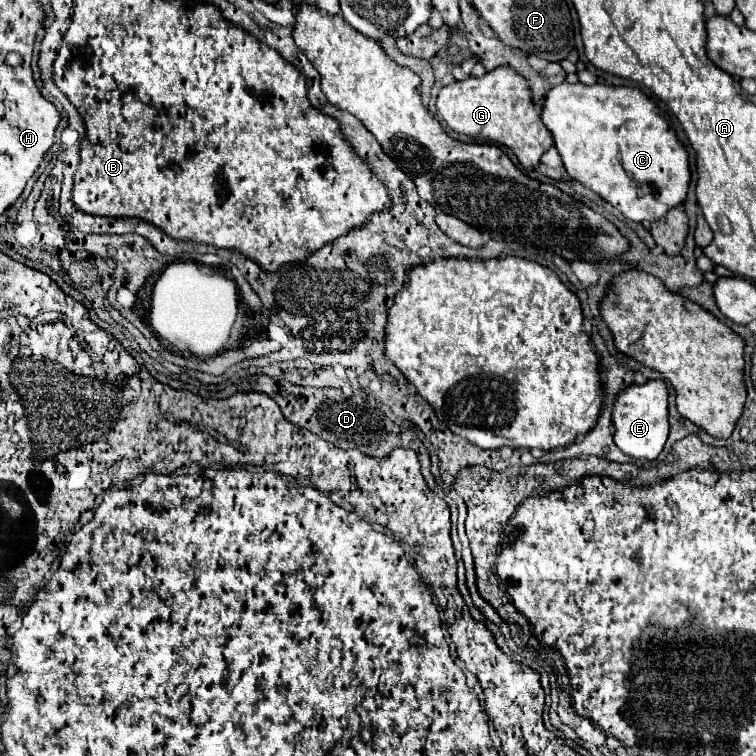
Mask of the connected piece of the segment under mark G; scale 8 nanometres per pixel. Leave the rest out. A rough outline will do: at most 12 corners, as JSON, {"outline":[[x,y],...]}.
{"outline":[[514,68],[446,84],[444,122],[524,168],[554,144]]}

